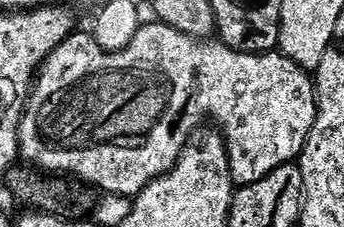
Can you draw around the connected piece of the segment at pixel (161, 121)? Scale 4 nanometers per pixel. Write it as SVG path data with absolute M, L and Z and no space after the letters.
M155 21L156 23L145 22L138 29L138 33L132 41L125 48L118 49L117 51L104 51L100 47L96 38L93 37L91 33L73 33L69 35L66 41L62 41L62 45L55 47L51 53L49 53L44 62L40 64L40 69L38 72L38 78L35 80L34 86L31 88L29 97L26 102L26 110L23 112L20 123L20 151L19 158L21 160L27 161L29 164L35 165L41 172L44 173L59 173L65 177L72 176L75 177L89 185L93 188L99 189L101 192L110 195L127 195L129 197L135 197L143 191L146 185L150 185L154 182L159 175L165 175L171 167L175 165L178 161L178 157L184 151L185 147L188 146L190 140L195 136L196 132L201 130L202 124L200 123L203 119L212 118L215 126L218 128L221 135L224 136L224 143L228 146L228 164L230 165L230 173L232 174L233 184L243 185L245 183L253 183L254 181L262 181L262 177L266 177L266 173L274 173L274 169L278 169L283 163L290 163L299 160L300 155L304 151L304 142L308 140L308 135L312 131L312 126L316 120L316 85L313 76L309 72L304 71L296 64L294 61L290 61L285 57L285 55L280 54L279 50L275 51L265 51L263 55L251 55L245 51L235 51L230 49L226 44L219 41L205 41L202 39L195 39L193 35L187 35L186 33L179 31L177 27L172 27L168 23L163 21Z

